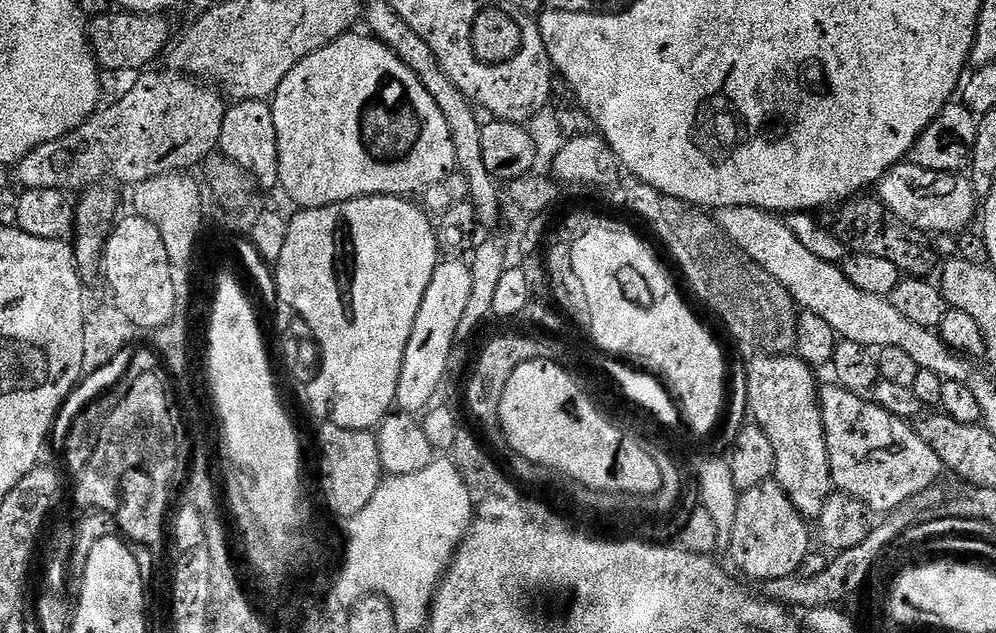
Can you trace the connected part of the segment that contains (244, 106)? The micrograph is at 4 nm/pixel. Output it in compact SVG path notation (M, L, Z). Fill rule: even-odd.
M245 100L229 107L220 135L223 155L244 169L253 181L257 180L264 188L272 188L279 182L280 156L282 160L282 129L277 113L274 108L272 112L270 105L262 100Z

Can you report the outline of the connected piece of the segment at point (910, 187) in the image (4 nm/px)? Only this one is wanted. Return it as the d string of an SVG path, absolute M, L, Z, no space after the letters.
M901 162L885 175L878 185L879 199L885 208L905 220L910 226L920 228L923 232L960 232L972 224L976 216L976 188L967 180L968 176L954 172L939 172L938 170L924 169L915 162Z

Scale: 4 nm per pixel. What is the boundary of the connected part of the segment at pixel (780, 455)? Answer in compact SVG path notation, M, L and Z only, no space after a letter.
M799 355L755 357L757 360L748 368L748 400L752 403L751 419L770 438L776 454L775 483L784 489L784 493L794 502L794 506L805 518L820 516L828 499L834 492L834 473L832 454L828 447L826 416L822 411L822 396L816 393L816 380L812 377L813 369Z

